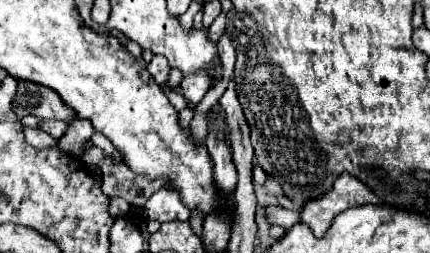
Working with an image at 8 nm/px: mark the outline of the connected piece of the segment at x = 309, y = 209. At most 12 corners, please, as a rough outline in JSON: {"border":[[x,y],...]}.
{"border":[[350,173],[304,205],[302,221],[324,237],[338,213],[368,205],[370,191]]}

